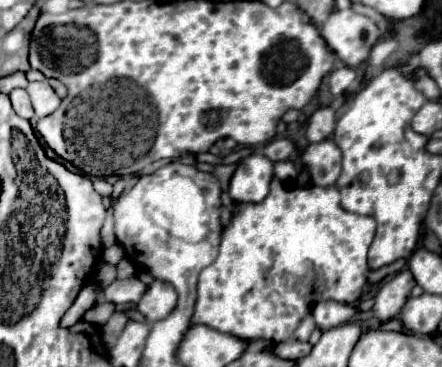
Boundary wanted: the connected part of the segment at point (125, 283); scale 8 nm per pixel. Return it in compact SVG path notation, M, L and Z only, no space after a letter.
M132 276L126 280L114 280L110 286L102 290L102 298L116 306L128 306L128 304L136 304L144 292L146 286Z

